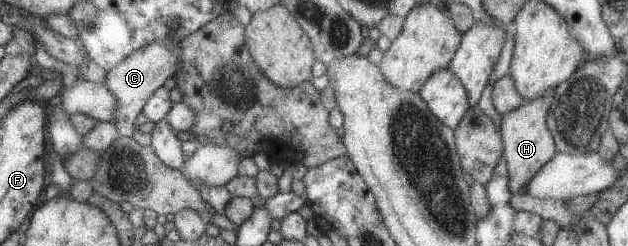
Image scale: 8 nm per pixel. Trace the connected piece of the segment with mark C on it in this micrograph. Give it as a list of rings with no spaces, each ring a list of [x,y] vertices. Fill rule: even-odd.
[[[168,39],[166,41],[154,41],[141,46],[123,58],[116,66],[107,70],[105,74],[105,84],[111,90],[113,97],[116,97],[117,111],[111,121],[118,129],[119,136],[132,138],[134,132],[134,118],[141,112],[146,104],[147,98],[152,93],[162,87],[162,84],[175,76],[179,70],[179,42],[178,40]]]

